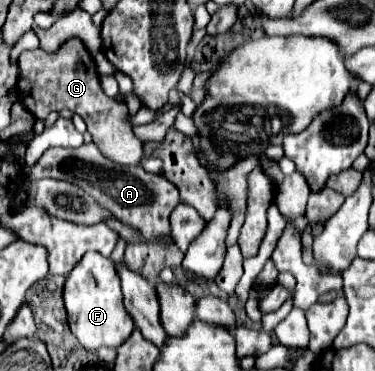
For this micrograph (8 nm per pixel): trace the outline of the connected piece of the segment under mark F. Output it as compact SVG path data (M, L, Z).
M85 253L81 257L67 275L63 299L69 327L87 351L97 351L99 347L119 347L135 329L135 323L123 305L123 291L115 263L101 253Z

